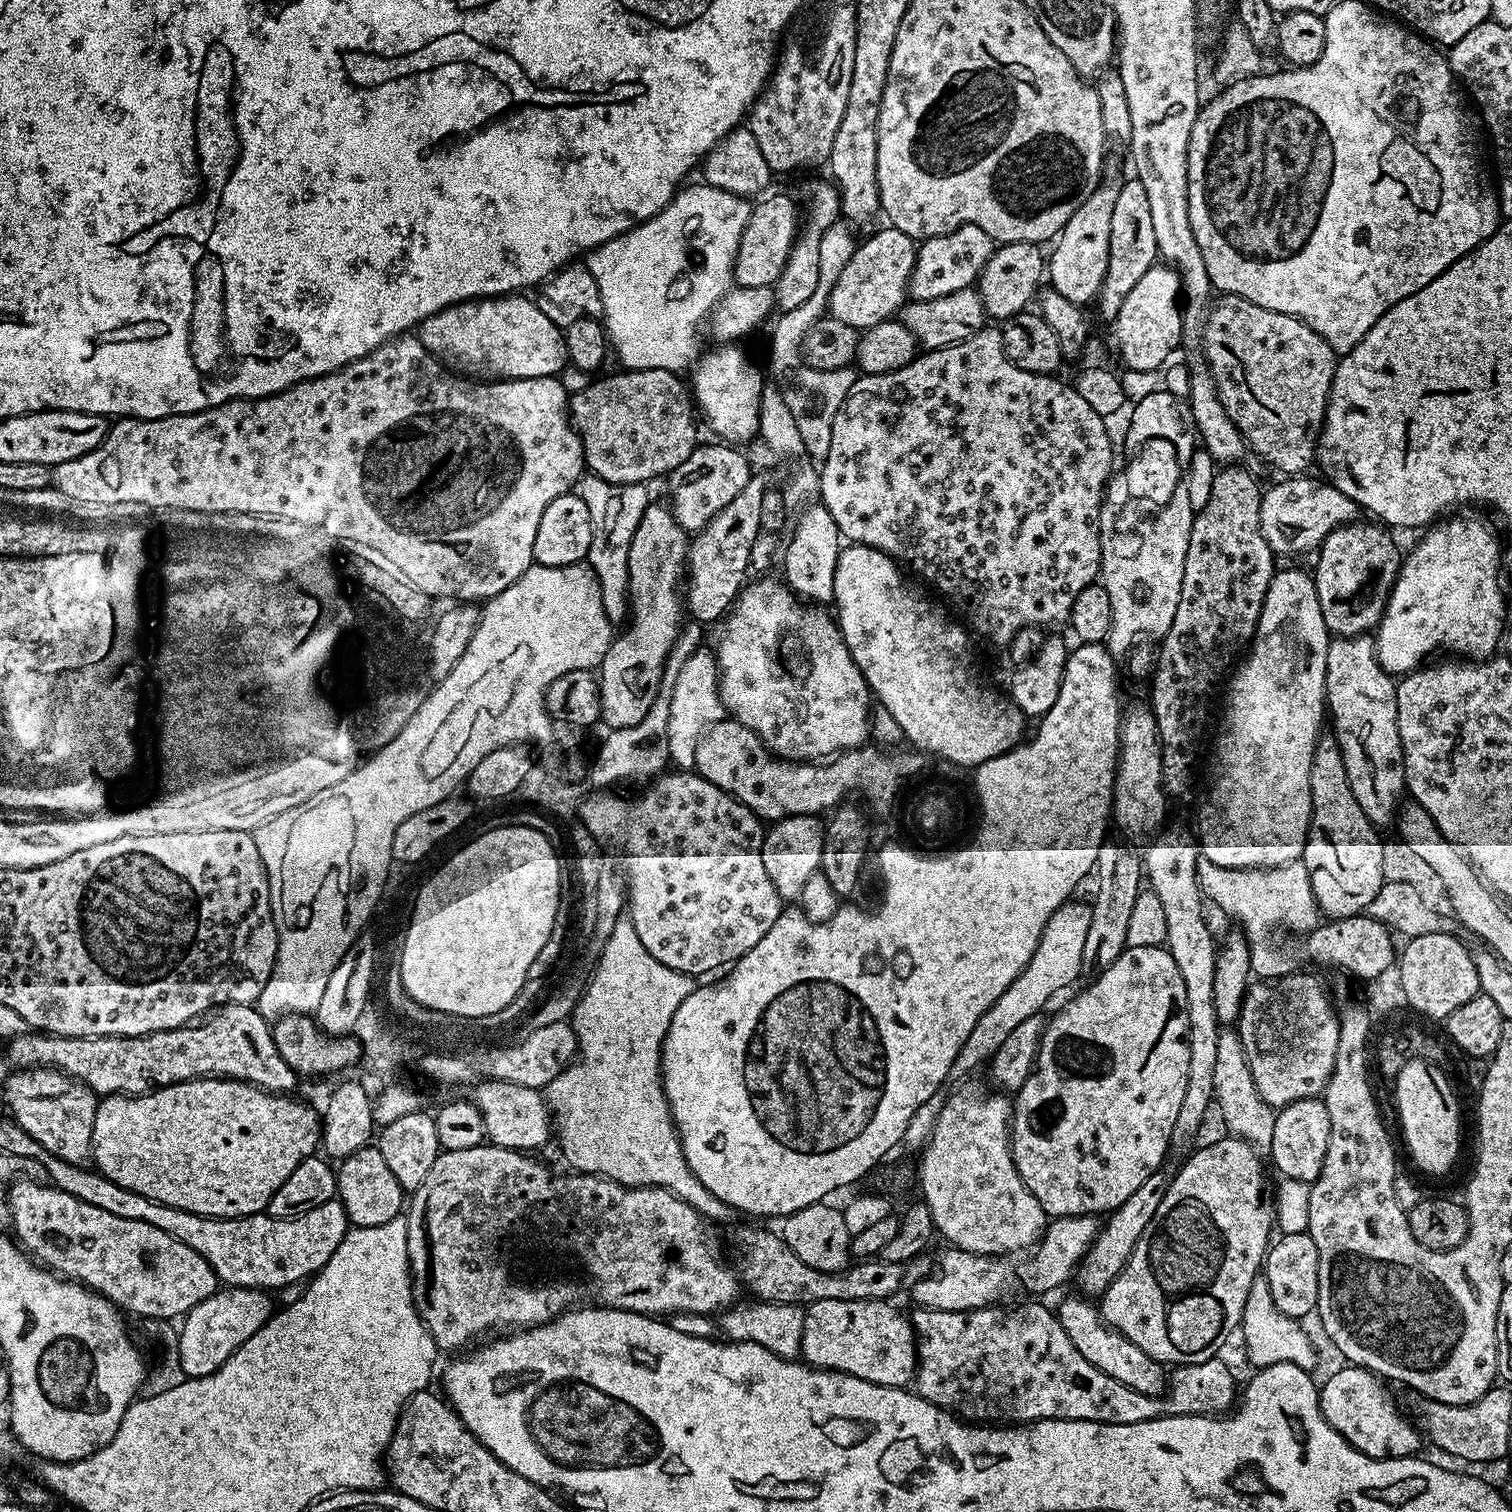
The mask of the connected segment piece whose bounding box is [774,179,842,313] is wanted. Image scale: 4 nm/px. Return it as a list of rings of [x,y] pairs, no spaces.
[[[827,179],[825,180],[816,180],[808,188],[808,205],[805,208],[803,205],[802,223],[799,225],[796,241],[792,244],[790,254],[786,258],[786,266],[782,266],[782,272],[774,285],[776,308],[781,313],[794,310],[795,307],[806,302],[817,287],[818,246],[821,245],[822,236],[826,233],[826,230],[832,224],[837,223],[842,216],[840,194],[836,190],[836,185]]]

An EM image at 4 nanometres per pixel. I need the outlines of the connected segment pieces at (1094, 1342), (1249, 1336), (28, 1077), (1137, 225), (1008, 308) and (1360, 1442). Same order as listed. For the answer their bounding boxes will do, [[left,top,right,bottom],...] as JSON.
[[1058,1294,1166,1396],[1239,1278,1316,1372],[4,1066,97,1165],[1094,178,1158,322],[978,242,1046,322],[1319,1366,1422,1460]]

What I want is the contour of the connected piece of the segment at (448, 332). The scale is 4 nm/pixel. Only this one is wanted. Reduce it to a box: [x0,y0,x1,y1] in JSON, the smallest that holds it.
[418,295,569,382]

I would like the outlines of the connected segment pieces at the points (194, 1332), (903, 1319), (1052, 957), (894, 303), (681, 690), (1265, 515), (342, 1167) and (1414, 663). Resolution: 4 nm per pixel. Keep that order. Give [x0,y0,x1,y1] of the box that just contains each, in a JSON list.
[[178,1286,274,1377],[800,1300,916,1388],[955,899,1091,1072],[827,226,917,330],[666,649,727,770],[1258,474,1358,556],[336,1146,406,1228],[1374,516,1506,672]]

